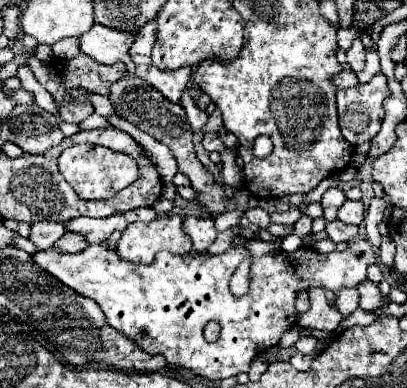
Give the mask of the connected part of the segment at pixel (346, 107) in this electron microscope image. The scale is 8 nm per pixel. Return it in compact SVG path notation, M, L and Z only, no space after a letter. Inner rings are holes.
M382 73L374 75L372 81L356 85L352 89L338 89L338 123L348 143L362 145L376 137L380 131L380 121L384 117L382 101L388 95L390 91Z

